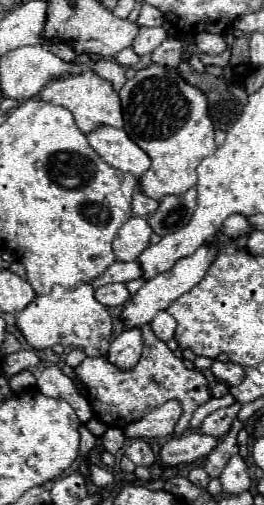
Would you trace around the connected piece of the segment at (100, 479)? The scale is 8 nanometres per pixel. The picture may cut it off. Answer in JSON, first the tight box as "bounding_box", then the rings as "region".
{"bounding_box":[89,465,113,487],"region":[[[91,465],[91,467],[89,467],[89,473],[90,479],[93,479],[93,483],[95,483],[97,487],[105,487],[105,485],[113,483],[113,475],[111,475],[109,471],[103,471],[101,467]]]}

